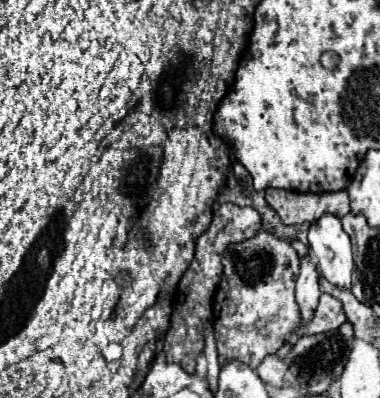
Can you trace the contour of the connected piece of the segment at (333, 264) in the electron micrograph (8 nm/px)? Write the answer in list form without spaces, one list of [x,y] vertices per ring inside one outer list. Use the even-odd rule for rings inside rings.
[[[326,213],[314,221],[308,231],[308,243],[312,255],[318,259],[320,273],[336,287],[350,287],[354,271],[352,245],[340,219]]]

